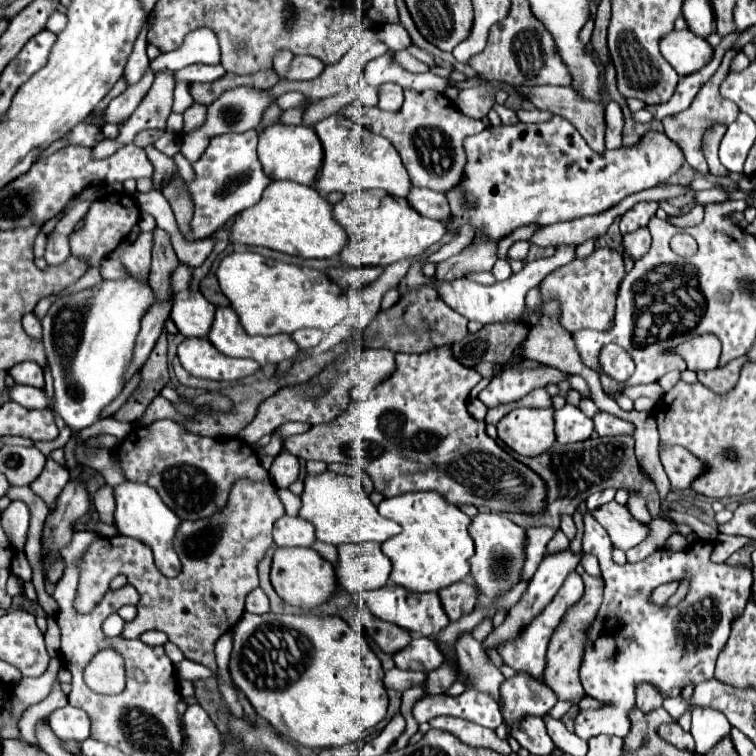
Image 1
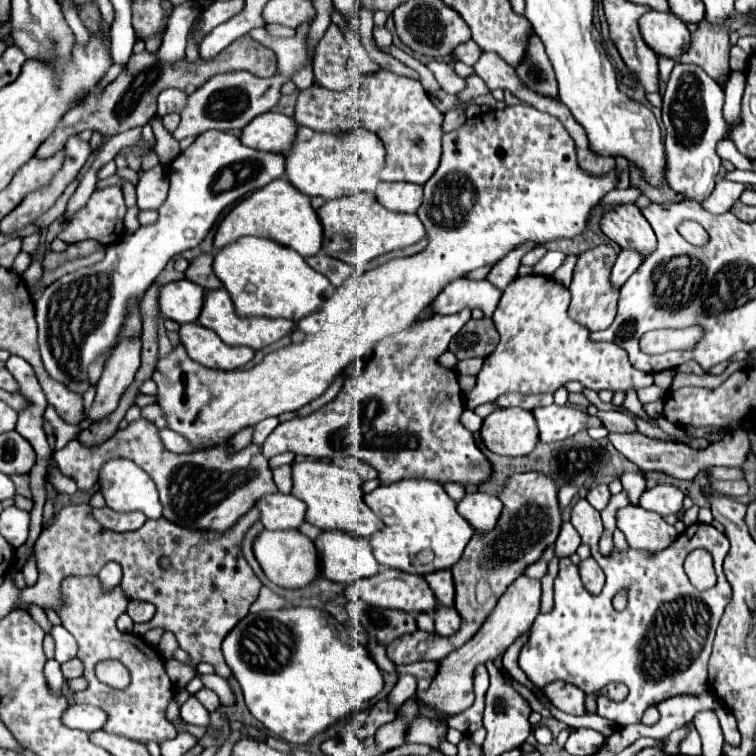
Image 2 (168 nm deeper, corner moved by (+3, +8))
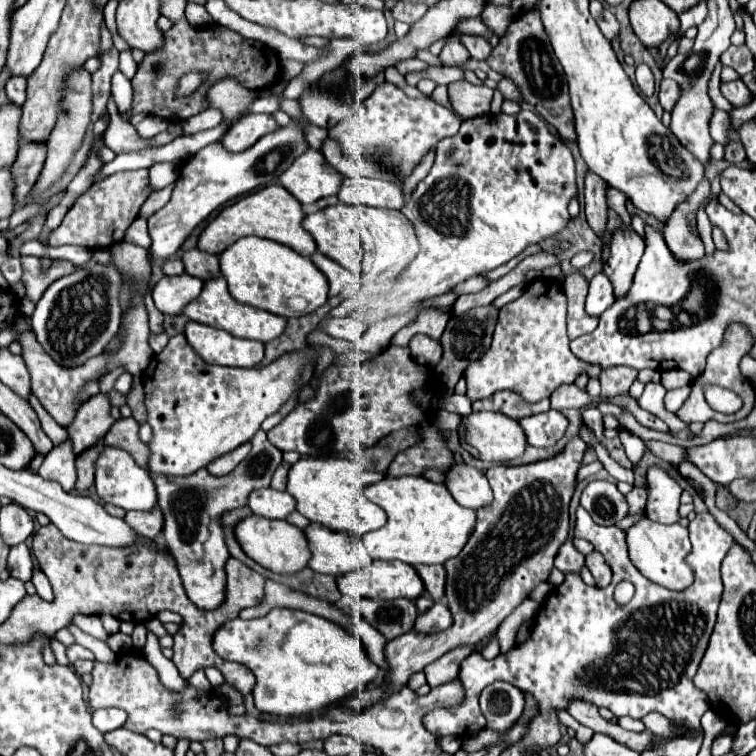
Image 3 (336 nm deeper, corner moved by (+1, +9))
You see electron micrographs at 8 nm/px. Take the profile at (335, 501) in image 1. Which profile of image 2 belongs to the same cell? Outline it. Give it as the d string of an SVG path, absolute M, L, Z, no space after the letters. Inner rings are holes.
M321 460L293 462L293 490L291 494L305 502L305 520L321 530L345 530L357 536L371 536L383 528L383 522L363 500L363 480L353 470L345 470Z

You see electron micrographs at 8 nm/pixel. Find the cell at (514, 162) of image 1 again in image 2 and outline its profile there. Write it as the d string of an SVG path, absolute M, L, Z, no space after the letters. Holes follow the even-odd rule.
M529 104L507 106L503 110L481 112L467 118L461 128L443 136L439 168L423 186L423 202L417 208L417 214L427 230L427 248L421 254L395 258L365 272L359 280L359 298L351 300L349 314L339 314L339 322L325 324L321 332L307 336L301 344L289 344L267 354L249 370L211 370L193 362L185 352L185 346L175 346L165 358L159 358L151 376L157 384L155 396L165 414L167 428L185 436L193 450L209 450L225 444L239 430L255 426L269 416L299 410L319 398L337 374L341 374L351 362L363 358L363 354L381 338L409 328L449 282L465 278L475 268L497 264L511 250L527 242L547 244L551 240L579 236L587 226L591 208L595 208L597 202L615 188L615 174L617 172L613 170L597 178L587 176L577 166L577 150L563 124L557 122L555 116L539 112Z

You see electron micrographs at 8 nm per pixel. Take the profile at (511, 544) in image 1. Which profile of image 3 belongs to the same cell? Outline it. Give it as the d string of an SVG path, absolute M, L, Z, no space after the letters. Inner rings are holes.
M457 463L457 467L451 469L451 473L447 473L445 487L449 489L449 493L459 505L469 509L481 509L491 505L493 501L493 493L485 473L469 465Z

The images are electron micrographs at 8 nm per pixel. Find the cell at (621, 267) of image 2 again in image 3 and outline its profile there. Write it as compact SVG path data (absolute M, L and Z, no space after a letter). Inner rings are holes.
M599 273L591 279L591 289L587 295L587 313L599 317L607 307L611 307L611 303L615 301L615 291L613 291L613 283L605 273Z

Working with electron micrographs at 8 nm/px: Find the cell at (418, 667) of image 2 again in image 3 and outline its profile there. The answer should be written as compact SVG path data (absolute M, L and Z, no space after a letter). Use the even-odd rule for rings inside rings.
M465 645L465 647L459 647L459 649L453 649L451 653L445 653L441 659L433 661L431 665L427 665L423 669L423 673L427 675L427 683L431 687L437 687L437 685L443 685L443 683L449 683L453 681L457 675L459 675L459 665L461 661L473 653L473 647L471 645Z

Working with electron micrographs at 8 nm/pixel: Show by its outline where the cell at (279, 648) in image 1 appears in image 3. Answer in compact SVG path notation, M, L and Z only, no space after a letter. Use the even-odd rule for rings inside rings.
M271 609L259 619L229 621L215 633L213 649L227 661L247 665L255 675L255 707L283 719L313 715L341 703L363 691L379 673L379 667L367 657L351 631L295 609Z

